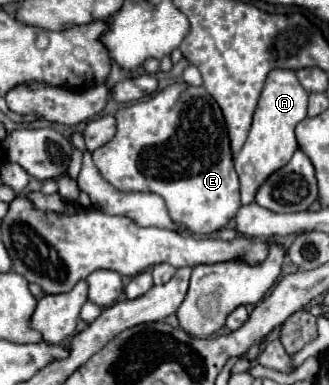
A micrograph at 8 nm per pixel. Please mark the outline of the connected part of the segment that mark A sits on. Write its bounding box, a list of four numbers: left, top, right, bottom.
[234,68,308,204]

